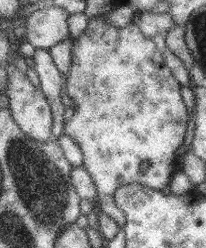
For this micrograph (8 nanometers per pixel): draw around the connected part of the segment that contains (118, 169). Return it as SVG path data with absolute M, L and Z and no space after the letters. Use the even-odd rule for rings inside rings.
M95 16L90 18L90 22L86 30L75 40L72 44L72 63L68 70L66 77L66 95L74 101L74 107L65 109L65 128L64 134L69 135L71 139L78 144L78 147L83 153L83 168L90 174L92 181L97 189L97 199L100 210L110 217L116 224L124 223L122 217L123 213L116 207L117 203L114 201L114 194L122 185L130 183L142 184L146 187L151 187L155 190L161 190L164 186L169 185L172 175L176 173L174 167L176 166L178 157L184 148L184 135L186 135L186 127L188 123L188 111L186 104L180 95L181 85L178 80L174 78L172 72L164 64L162 53L158 51L157 45L151 38L147 38L136 24L130 24L126 27L114 27L106 21L104 16Z

